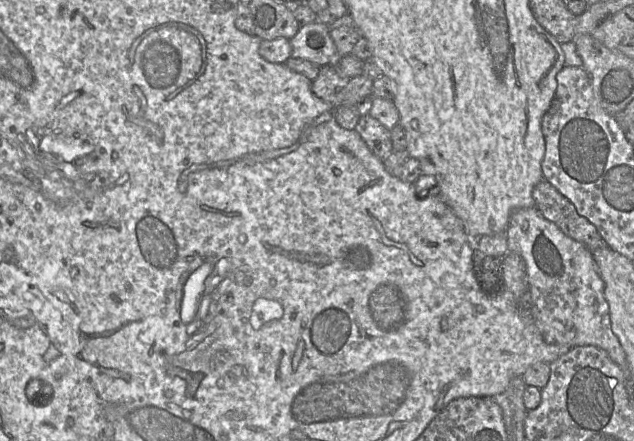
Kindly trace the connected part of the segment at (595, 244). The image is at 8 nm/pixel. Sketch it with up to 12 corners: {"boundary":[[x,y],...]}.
{"boundary":[[546,179],[536,209],[591,254],[608,246],[596,227]]}

